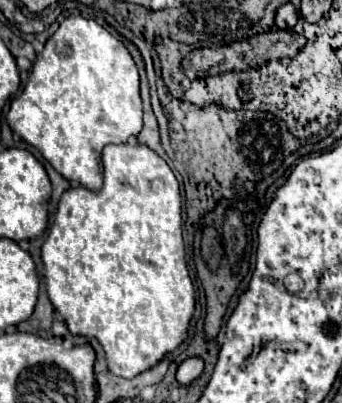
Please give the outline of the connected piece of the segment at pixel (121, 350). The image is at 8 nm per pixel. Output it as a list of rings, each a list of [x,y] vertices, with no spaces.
[[[110,144],[104,148],[102,152],[102,160],[104,160],[104,186],[98,194],[94,192],[84,192],[82,186],[78,188],[70,188],[62,194],[60,204],[58,204],[58,212],[54,218],[54,224],[50,228],[50,234],[46,238],[46,242],[42,244],[42,262],[44,262],[44,276],[46,276],[46,292],[48,298],[54,306],[54,310],[64,318],[68,330],[76,336],[84,336],[88,340],[98,340],[98,344],[102,346],[104,354],[106,354],[106,364],[108,370],[116,376],[122,378],[134,378],[146,370],[150,370],[152,366],[156,366],[168,352],[176,350],[188,336],[188,324],[192,320],[194,314],[194,286],[192,280],[188,276],[188,268],[186,268],[186,254],[184,254],[184,240],[182,240],[182,216],[180,216],[180,192],[178,192],[178,182],[176,176],[172,174],[172,170],[168,168],[168,164],[154,154],[148,146],[130,146],[130,144]]]

